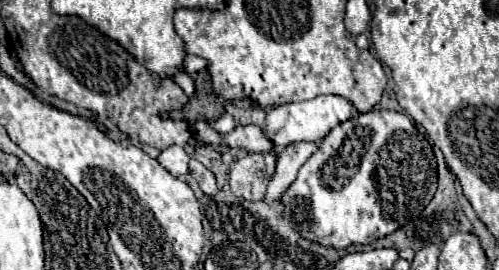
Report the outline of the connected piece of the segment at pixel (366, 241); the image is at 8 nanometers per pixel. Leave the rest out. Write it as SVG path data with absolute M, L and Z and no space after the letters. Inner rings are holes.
M369 111L339 123L323 137L319 149L299 169L297 179L281 197L285 207L283 217L293 221L299 207L299 235L311 243L333 249L347 249L351 245L371 245L377 239L407 225L433 199L437 189L433 149L427 139L415 129L407 115L397 111Z

